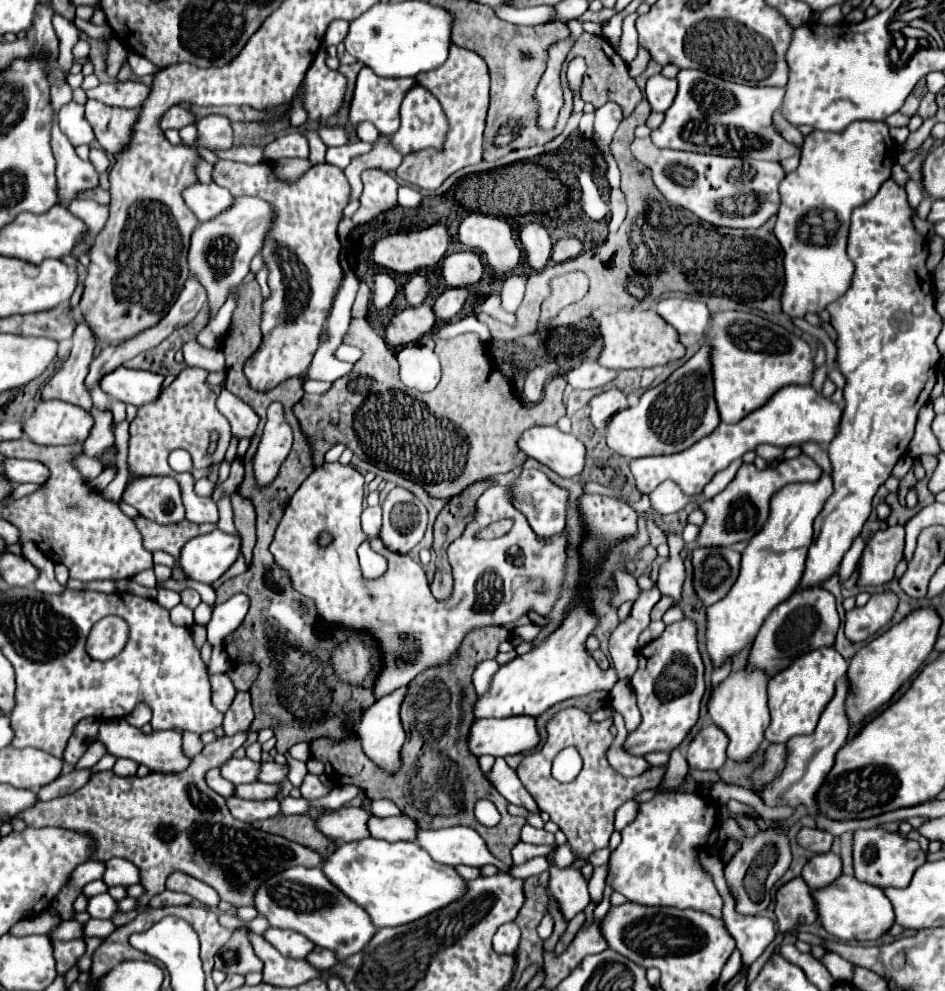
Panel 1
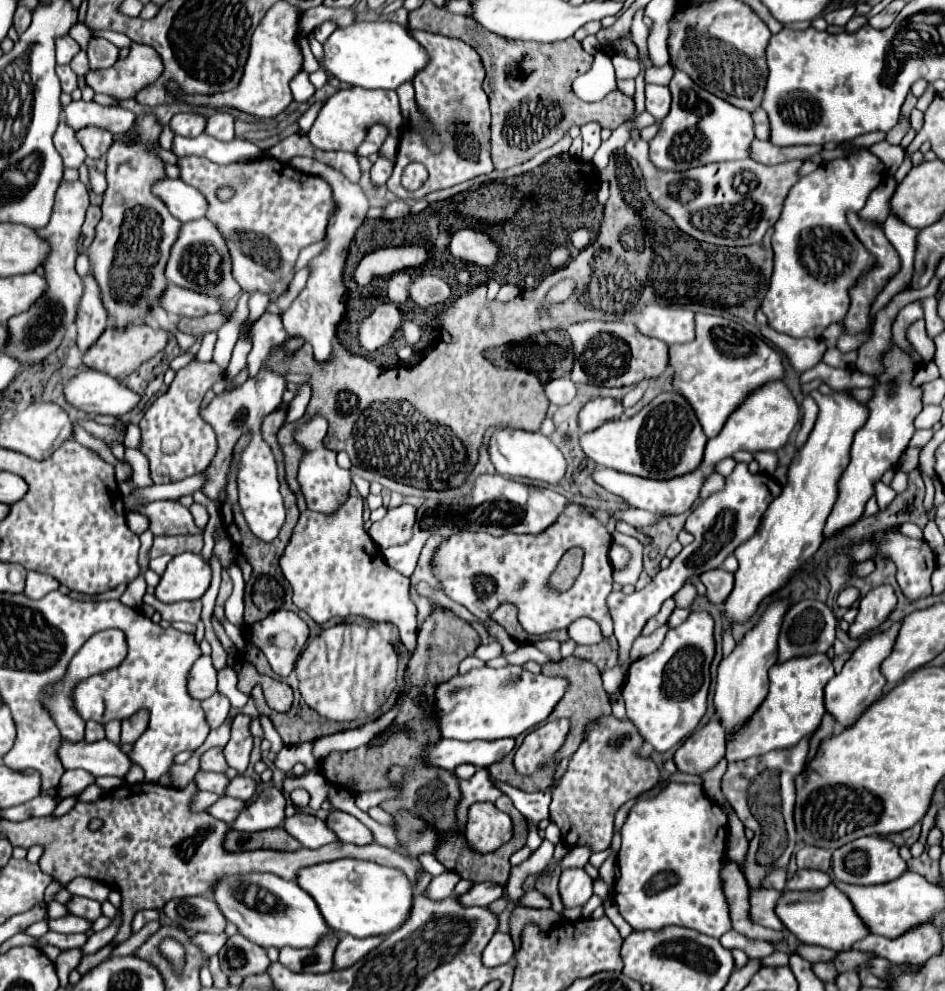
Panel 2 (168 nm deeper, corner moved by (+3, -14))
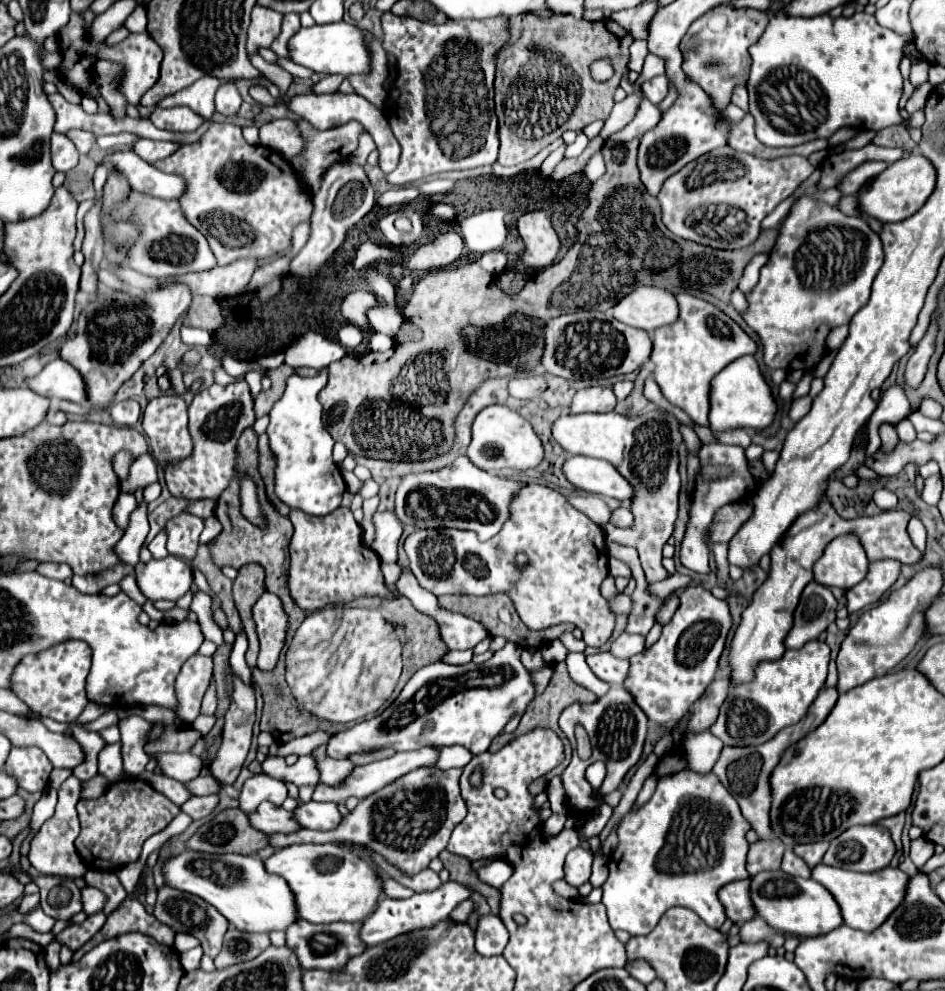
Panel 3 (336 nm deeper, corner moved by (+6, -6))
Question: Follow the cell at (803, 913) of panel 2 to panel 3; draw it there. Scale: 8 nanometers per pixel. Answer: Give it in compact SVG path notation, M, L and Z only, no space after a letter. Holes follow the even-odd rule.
M781 869L763 871L751 877L751 899L755 903L757 915L783 933L791 933L799 937L819 937L843 925L843 917L837 901L821 883L813 879L799 879L787 875Z

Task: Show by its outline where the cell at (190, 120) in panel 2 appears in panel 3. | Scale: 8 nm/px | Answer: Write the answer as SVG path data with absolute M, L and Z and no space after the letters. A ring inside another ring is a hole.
M199 79L199 83L193 83L191 87L163 99L157 107L189 107L191 111L195 111L197 115L201 115L203 119L211 119L215 113L215 105L213 105L213 97L215 91L219 89L221 81L219 79Z

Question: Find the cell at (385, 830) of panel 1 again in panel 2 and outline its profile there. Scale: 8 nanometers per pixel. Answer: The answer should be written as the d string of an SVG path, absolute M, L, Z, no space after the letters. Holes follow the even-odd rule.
M332 811L326 817L326 823L330 825L330 831L334 831L338 835L338 841L342 841L342 843L354 843L354 845L372 843L370 829L364 827L356 817L352 817L344 811Z

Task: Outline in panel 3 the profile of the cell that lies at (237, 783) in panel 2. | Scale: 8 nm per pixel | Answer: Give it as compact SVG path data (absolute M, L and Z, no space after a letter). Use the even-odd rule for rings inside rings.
M203 773L199 779L187 783L187 787L193 795L211 795L211 793L219 793L225 785L219 779L215 779L211 773Z

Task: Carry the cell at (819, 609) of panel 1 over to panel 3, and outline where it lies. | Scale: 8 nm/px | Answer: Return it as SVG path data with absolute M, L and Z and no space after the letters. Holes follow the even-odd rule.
M811 581L793 613L793 627L785 637L785 649L799 649L807 641L819 639L819 635L835 621L837 599L831 591L817 581Z

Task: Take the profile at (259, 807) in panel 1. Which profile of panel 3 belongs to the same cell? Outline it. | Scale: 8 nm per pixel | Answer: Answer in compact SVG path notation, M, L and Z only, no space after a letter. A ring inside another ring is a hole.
M259 773L245 781L241 797L239 797L239 809L249 815L249 813L255 813L259 803L263 803L263 801L281 805L285 799L287 799L285 783L279 779L273 779L265 773Z

